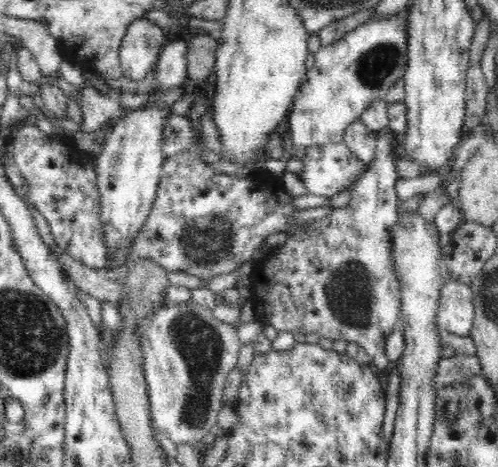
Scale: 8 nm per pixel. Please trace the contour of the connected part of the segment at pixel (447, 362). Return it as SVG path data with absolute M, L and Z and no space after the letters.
M453 355L449 358L441 357L436 366L436 390L440 387L465 381L471 376L481 375L480 359L476 355Z

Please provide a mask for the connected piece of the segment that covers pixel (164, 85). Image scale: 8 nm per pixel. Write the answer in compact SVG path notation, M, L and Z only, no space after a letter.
M173 33L169 36L163 51L160 52L154 74L151 71L140 81L121 78L118 80L118 84L112 86L112 89L116 90L116 86L118 86L121 92L141 94L156 93L158 90L167 91L176 87L183 88L188 74L188 42L189 40L186 38L176 38Z

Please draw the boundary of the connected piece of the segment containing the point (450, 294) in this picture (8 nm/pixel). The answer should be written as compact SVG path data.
M449 279L441 288L437 325L457 335L470 335L475 315L471 285Z

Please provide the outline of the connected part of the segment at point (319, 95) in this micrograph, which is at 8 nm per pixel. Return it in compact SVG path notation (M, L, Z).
M411 3L404 6L398 17L384 21L370 21L348 32L345 38L328 47L320 47L315 54L314 66L305 72L299 92L292 103L292 111L288 115L288 124L292 132L293 145L305 149L324 143L342 143L346 127L360 118L370 103L384 99L392 84L403 78L408 64L408 9Z

